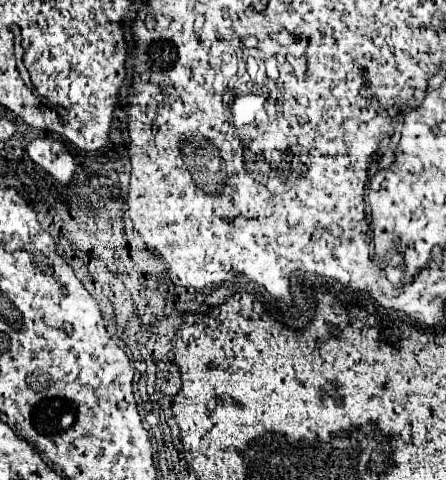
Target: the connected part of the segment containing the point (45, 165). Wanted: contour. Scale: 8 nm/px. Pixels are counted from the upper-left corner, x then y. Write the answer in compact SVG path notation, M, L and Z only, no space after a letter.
M52 138L35 139L28 143L27 154L41 169L45 169L55 181L69 183L75 175L75 161L69 149Z

